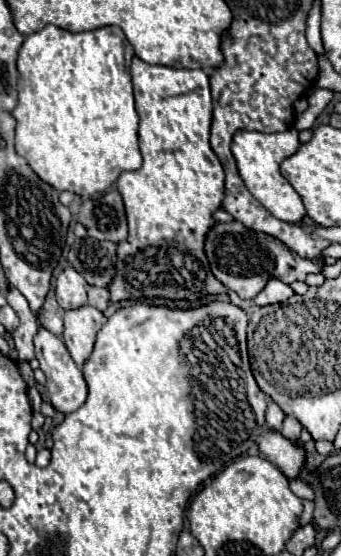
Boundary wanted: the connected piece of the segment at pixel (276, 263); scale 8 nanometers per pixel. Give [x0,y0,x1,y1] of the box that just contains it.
[206,223,322,299]

